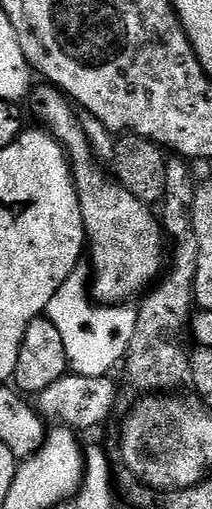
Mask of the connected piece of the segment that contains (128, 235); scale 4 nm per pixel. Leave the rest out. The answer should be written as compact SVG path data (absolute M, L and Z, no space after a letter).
M53 86L35 87L32 92L34 100L34 116L39 120L41 127L50 135L58 139L59 144L66 150L71 169L74 173L74 184L78 188L78 201L82 207L82 217L86 227L88 241L89 267L92 269L92 296L97 303L105 306L108 304L124 304L141 297L163 275L168 264L168 252L162 249L164 233L159 217L152 213L151 205L140 202L121 184L115 182L109 175L102 173L103 165L96 159L90 149L90 140L84 134L79 113L72 107L71 101Z

